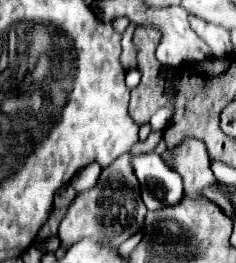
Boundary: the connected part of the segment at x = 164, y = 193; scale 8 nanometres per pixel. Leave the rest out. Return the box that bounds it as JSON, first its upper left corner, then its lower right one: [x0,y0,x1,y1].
[131,154,183,210]

